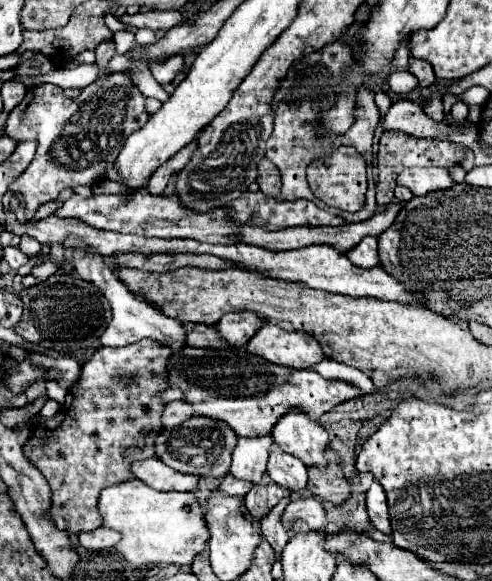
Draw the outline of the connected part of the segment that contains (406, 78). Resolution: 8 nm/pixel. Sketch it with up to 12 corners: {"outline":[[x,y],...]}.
{"outline":[[410,71],[388,75],[390,91],[408,95],[418,87]]}

